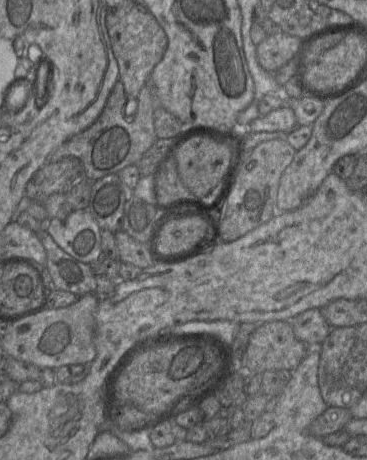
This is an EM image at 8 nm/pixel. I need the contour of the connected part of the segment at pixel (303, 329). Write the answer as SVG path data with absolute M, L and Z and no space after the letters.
M320 308L306 310L288 322L295 336L308 347L320 347L332 330Z

